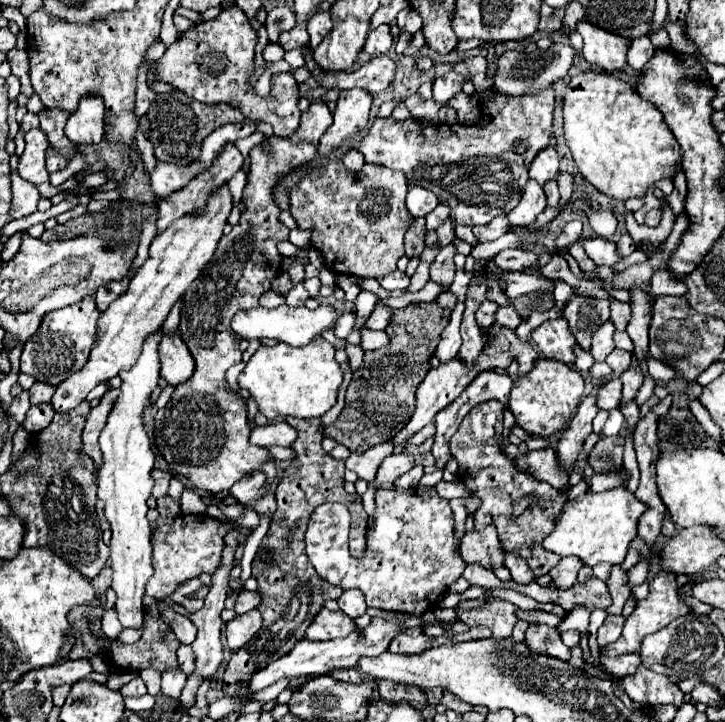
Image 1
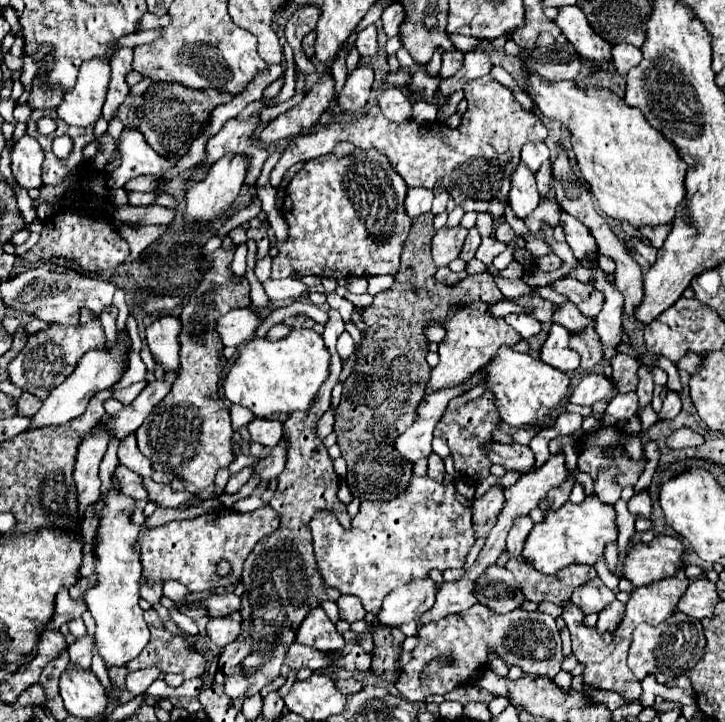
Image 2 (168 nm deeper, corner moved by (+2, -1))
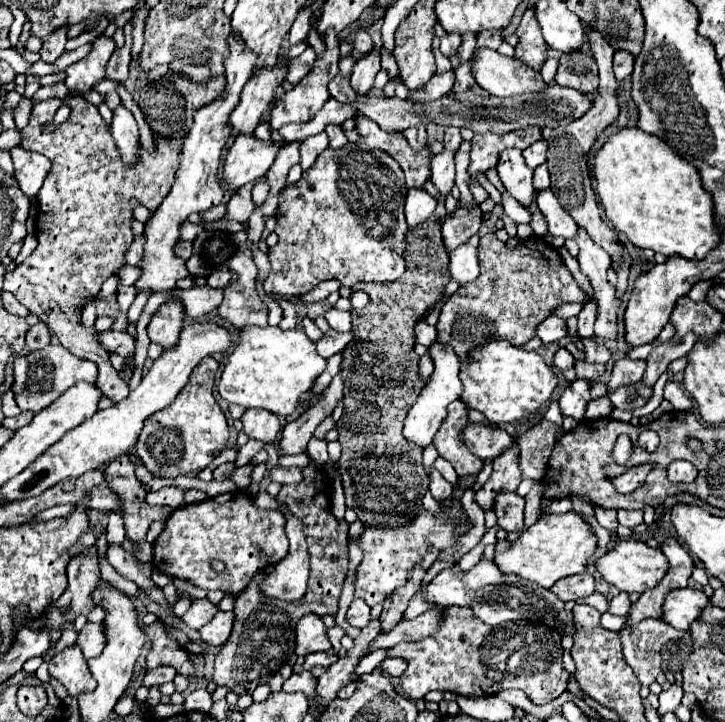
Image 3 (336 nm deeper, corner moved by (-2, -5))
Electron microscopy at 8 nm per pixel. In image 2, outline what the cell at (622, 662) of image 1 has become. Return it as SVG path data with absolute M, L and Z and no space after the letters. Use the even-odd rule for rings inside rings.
M569 605L563 607L563 619L571 631L571 641L573 641L573 653L577 657L577 661L585 667L583 669L583 689L598 690L607 689L607 691L615 691L619 693L627 703L635 701L641 697L641 683L633 677L631 669L627 667L627 651L629 651L629 641L621 639L621 637L613 637L609 633L609 637L597 633L595 627L587 627L583 623L585 613L581 611L581 607L577 605Z

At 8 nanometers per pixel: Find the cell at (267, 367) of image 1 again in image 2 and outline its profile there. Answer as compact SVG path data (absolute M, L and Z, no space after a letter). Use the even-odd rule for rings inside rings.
M291 329L291 333L279 341L251 339L239 349L239 355L229 369L223 389L225 399L235 405L253 411L253 421L249 421L247 431L255 443L265 447L275 447L283 437L283 425L277 419L265 419L273 413L293 413L305 411L313 405L317 389L329 377L329 351L323 337L313 329Z

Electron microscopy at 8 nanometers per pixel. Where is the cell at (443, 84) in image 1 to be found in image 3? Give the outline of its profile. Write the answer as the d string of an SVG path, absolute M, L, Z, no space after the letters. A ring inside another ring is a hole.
M447 33L445 37L441 37L441 53L443 53L445 57L455 55L455 53L459 51L459 47L461 47L461 35L457 35L457 33Z

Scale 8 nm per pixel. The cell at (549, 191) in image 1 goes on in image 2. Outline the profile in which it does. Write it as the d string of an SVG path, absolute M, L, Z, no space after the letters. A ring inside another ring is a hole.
M545 161L545 165L541 165L541 169L535 173L537 179L537 187L539 187L539 195L545 197L549 187L551 187L551 161Z

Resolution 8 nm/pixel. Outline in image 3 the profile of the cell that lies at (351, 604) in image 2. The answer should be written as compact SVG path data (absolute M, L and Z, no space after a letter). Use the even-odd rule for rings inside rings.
M353 599L351 607L349 607L349 611L347 611L347 623L353 625L353 627L361 627L361 629L363 629L363 627L371 621L369 611L371 611L371 607L369 607L365 601Z

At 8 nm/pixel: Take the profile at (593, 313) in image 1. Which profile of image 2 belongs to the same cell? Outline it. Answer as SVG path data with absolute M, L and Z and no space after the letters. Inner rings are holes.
M593 323L579 335L571 337L571 349L579 353L581 357L581 369L585 371L593 371L599 367L599 363L603 361L603 349L597 341L597 333L593 329Z

